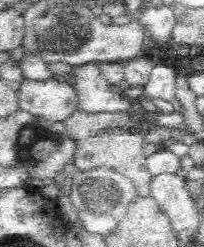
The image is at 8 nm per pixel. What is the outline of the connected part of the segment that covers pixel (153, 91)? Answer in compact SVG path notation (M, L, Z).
M172 64L156 65L150 70L148 82L143 84L142 98L148 100L175 100L175 79L179 70Z

